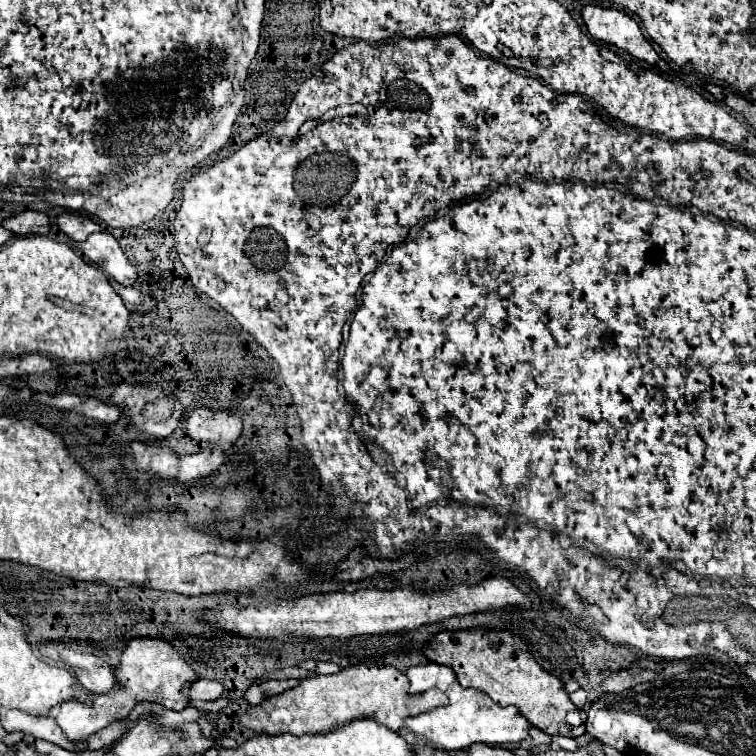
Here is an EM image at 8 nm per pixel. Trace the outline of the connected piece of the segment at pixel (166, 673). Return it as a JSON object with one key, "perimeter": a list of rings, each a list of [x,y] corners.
{"perimeter":[[[135,637],[127,643],[125,653],[121,655],[121,663],[117,667],[117,687],[113,693],[97,695],[93,701],[93,707],[81,705],[79,701],[65,701],[61,705],[59,715],[55,717],[57,725],[63,729],[63,735],[73,741],[87,741],[93,733],[103,729],[105,725],[111,725],[113,721],[121,721],[129,715],[129,711],[141,703],[141,701],[153,701],[167,709],[181,711],[185,709],[187,697],[183,695],[183,689],[189,689],[193,683],[193,669],[185,663],[185,659],[163,639],[151,639],[151,637]]]}

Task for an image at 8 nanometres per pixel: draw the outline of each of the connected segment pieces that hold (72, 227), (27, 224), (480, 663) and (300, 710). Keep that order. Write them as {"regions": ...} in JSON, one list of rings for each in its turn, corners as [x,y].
{"regions":[[[[61,213],[55,219],[57,227],[69,235],[73,241],[85,241],[91,233],[95,231],[103,231],[103,225],[95,223],[91,217],[87,215],[79,215],[79,213]]],[[[23,211],[19,215],[13,215],[5,221],[1,221],[1,225],[15,235],[29,235],[29,233],[47,235],[51,229],[49,217],[39,211]]],[[[485,629],[449,631],[449,633],[445,631],[429,641],[425,655],[433,663],[451,667],[463,687],[473,687],[477,691],[487,693],[501,707],[515,705],[533,727],[549,735],[579,737],[585,733],[585,719],[587,719],[585,711],[577,709],[569,701],[569,695],[557,677],[549,675],[539,663],[535,663],[525,643],[507,631],[485,631]]],[[[355,665],[347,667],[335,675],[317,675],[303,679],[297,687],[267,697],[261,705],[249,707],[245,715],[237,717],[237,723],[253,729],[259,735],[317,735],[329,733],[337,727],[345,727],[355,719],[375,719],[377,723],[389,727],[391,731],[399,731],[403,727],[403,719],[411,715],[419,715],[439,705],[447,705],[445,693],[439,689],[425,691],[421,695],[409,695],[407,677],[395,667],[377,667],[377,665]]]]}

